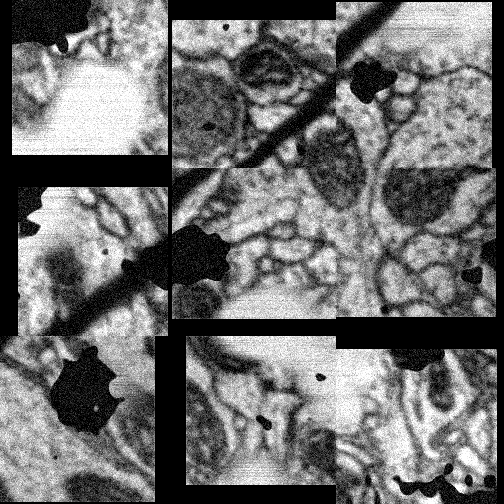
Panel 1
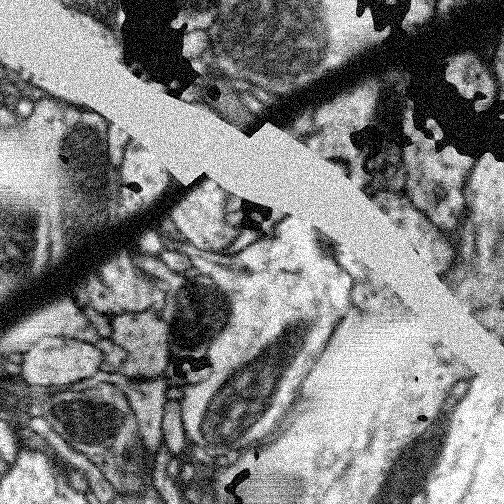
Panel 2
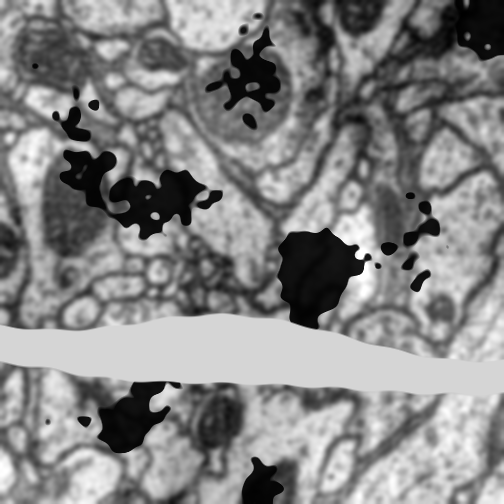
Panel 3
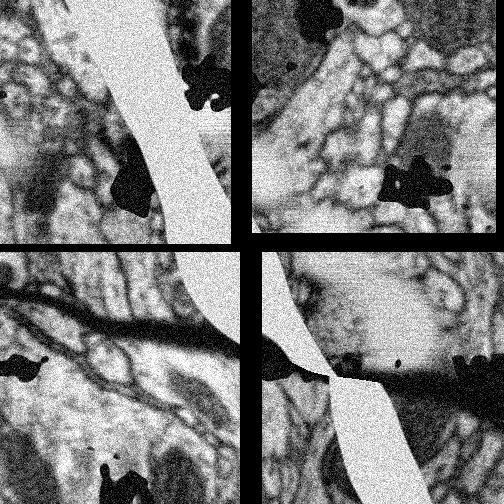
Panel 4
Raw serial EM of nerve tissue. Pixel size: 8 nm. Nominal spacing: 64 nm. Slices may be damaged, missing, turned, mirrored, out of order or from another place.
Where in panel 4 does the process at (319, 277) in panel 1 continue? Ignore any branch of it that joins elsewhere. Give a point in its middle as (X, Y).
(440, 291)

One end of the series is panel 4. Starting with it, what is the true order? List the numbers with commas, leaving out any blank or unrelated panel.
4, 3, 2, 1

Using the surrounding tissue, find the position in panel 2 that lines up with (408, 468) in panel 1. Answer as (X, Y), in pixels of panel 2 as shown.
(0, 401)

